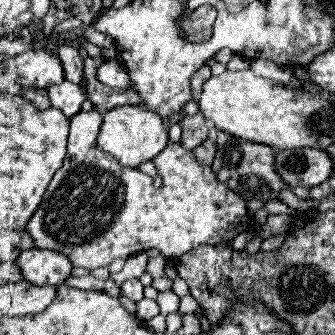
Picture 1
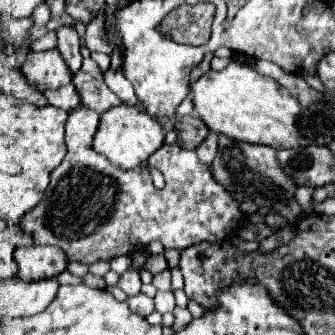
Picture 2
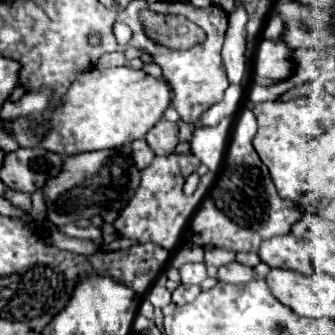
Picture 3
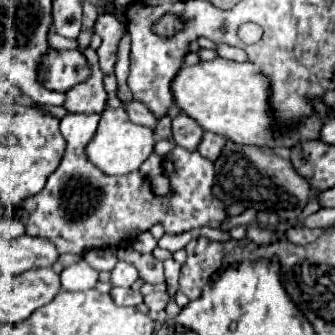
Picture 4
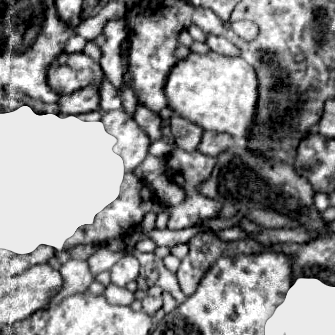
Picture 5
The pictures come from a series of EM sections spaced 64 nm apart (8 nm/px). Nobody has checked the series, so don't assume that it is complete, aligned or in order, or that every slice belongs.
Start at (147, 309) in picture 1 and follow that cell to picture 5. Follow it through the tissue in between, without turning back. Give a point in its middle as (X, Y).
(116, 295)

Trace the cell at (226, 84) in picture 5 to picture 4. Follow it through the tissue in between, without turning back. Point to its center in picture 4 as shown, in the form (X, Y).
(233, 99)

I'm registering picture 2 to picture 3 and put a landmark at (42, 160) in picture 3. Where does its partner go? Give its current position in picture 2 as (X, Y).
(303, 156)

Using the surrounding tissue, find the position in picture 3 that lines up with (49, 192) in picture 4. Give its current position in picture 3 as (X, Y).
(269, 186)

